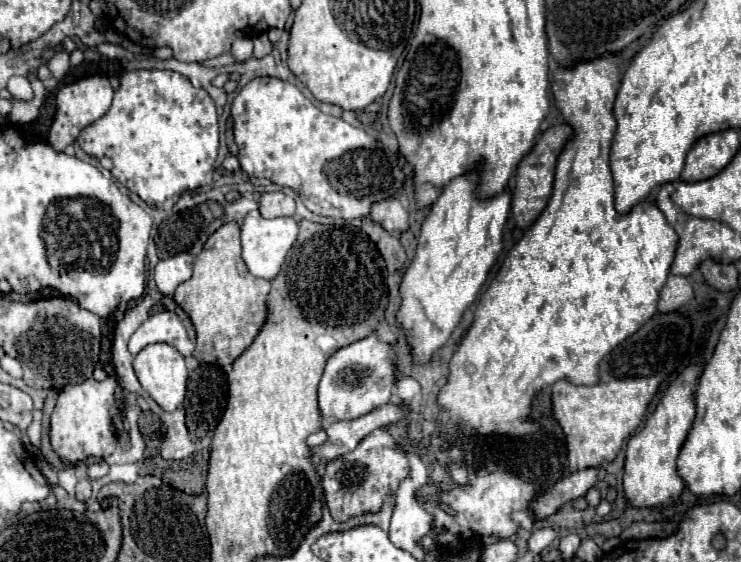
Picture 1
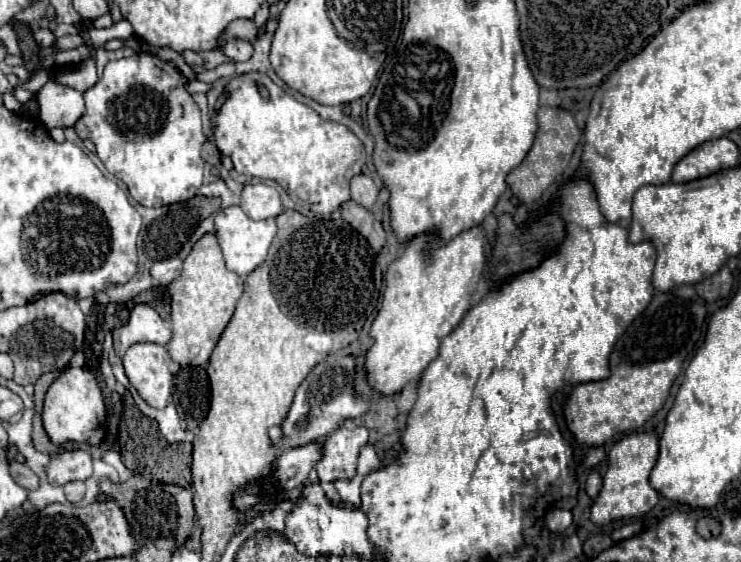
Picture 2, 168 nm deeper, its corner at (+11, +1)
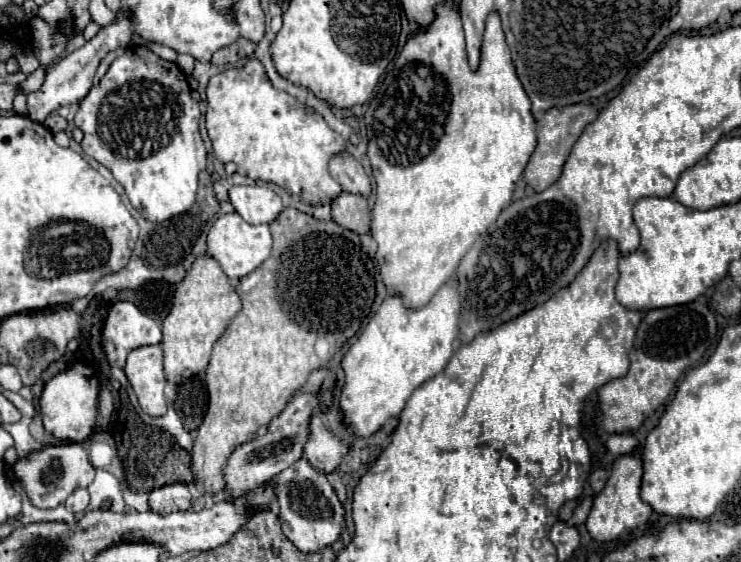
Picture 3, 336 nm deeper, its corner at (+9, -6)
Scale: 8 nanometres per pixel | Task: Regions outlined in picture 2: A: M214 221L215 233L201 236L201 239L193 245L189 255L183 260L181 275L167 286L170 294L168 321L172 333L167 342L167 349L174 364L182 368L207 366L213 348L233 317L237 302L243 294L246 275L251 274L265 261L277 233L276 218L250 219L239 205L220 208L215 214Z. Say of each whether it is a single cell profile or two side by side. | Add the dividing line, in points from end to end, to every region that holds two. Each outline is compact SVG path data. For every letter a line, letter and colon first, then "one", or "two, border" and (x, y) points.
A: two, border (214, 233), (226, 267), (244, 279)

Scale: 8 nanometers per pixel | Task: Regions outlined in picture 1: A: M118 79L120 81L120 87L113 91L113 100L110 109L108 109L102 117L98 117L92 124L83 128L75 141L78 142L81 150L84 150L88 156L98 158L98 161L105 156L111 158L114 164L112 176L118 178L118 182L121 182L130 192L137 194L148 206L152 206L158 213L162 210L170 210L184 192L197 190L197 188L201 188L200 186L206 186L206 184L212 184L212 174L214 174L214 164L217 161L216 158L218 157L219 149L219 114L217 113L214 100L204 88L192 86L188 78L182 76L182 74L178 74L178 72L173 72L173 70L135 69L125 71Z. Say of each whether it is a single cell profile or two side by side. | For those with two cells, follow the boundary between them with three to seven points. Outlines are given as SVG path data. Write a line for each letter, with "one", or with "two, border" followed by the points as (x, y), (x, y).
A: one

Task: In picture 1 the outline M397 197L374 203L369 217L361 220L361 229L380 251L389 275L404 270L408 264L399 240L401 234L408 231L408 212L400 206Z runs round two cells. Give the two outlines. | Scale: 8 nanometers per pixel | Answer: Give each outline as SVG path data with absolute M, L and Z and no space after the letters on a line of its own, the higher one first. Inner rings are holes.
M389 197L389 199L374 203L372 211L369 211L369 217L390 234L400 237L408 231L408 212L400 206L400 202L396 200L397 197Z
M370 217L363 218L361 221L361 229L368 235L371 242L376 245L384 259L387 274L395 274L404 270L406 264L408 264L407 254L402 243L400 243L399 236L390 234L384 230L383 226L373 222Z

